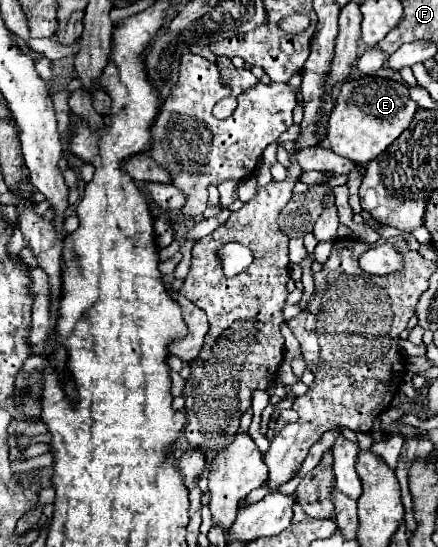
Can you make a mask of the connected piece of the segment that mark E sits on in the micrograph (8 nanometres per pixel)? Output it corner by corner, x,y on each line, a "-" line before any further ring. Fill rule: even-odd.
364,76
348,80
336,98
336,106
328,120
330,150
356,164
368,164
380,152
384,152
412,122
416,102
408,94
408,86
396,80

